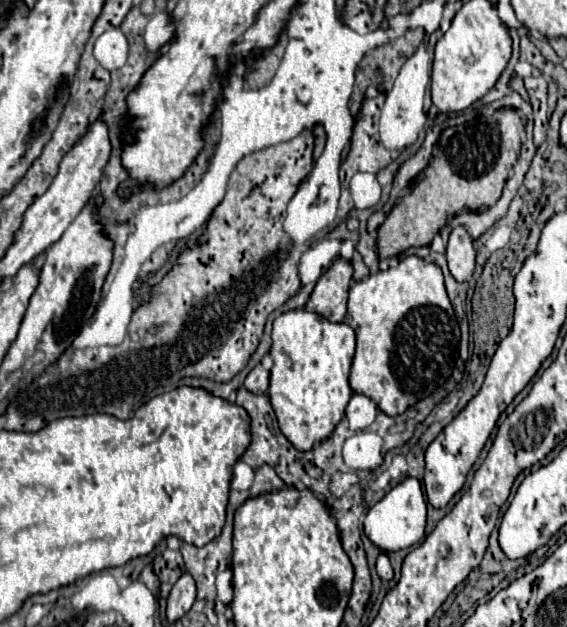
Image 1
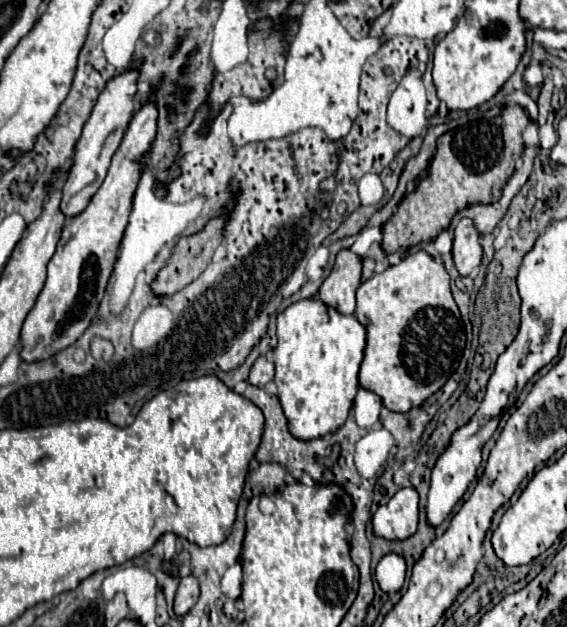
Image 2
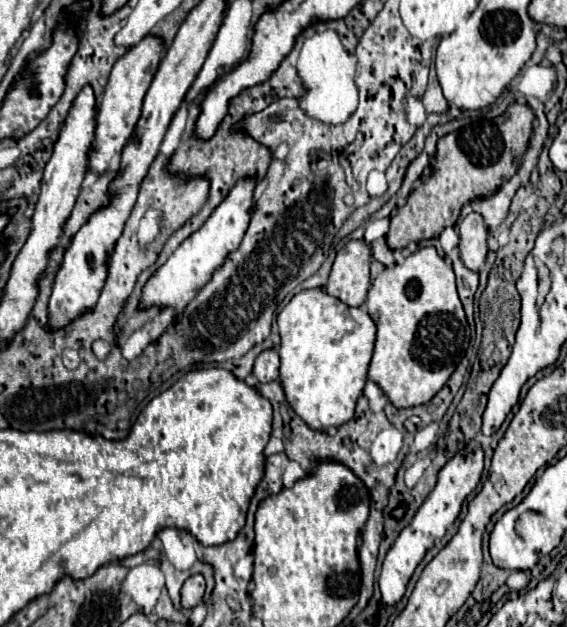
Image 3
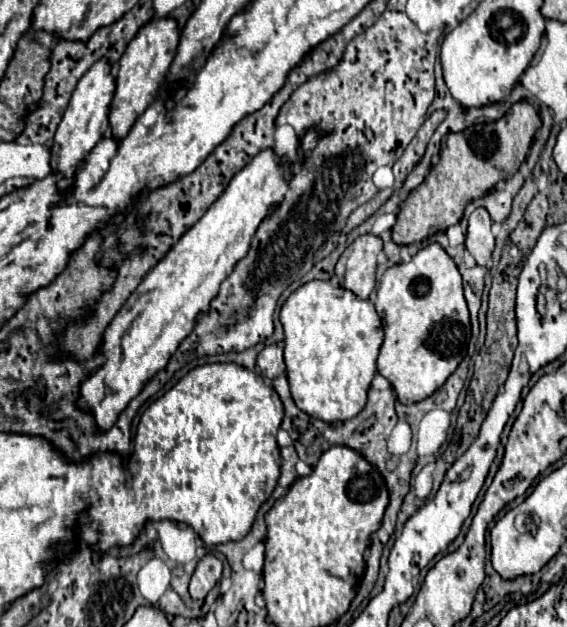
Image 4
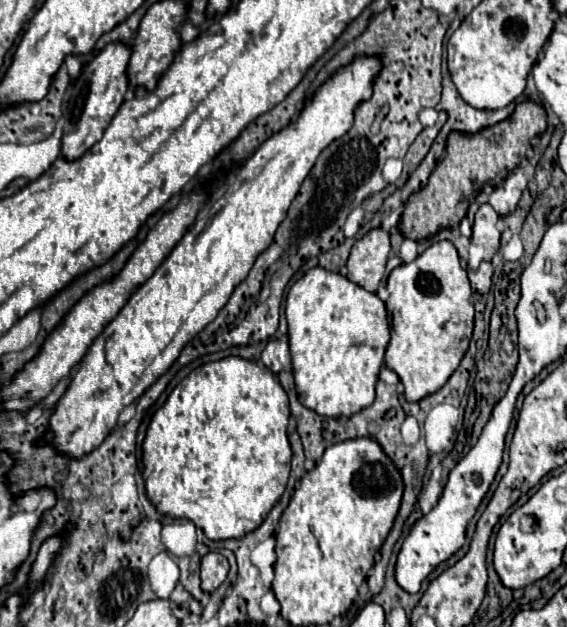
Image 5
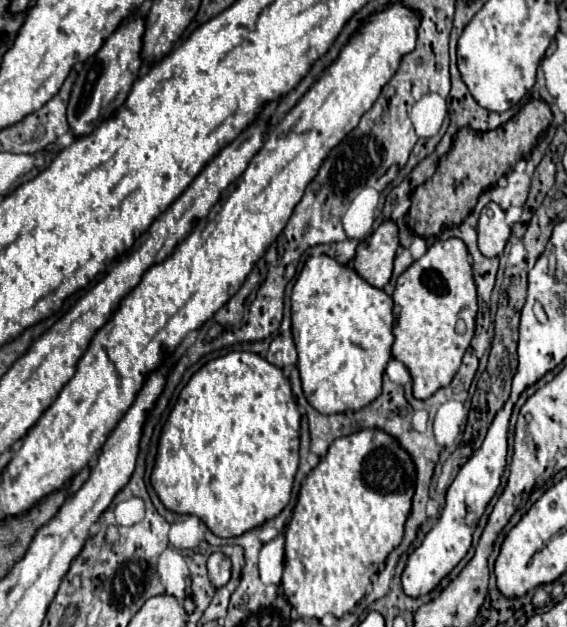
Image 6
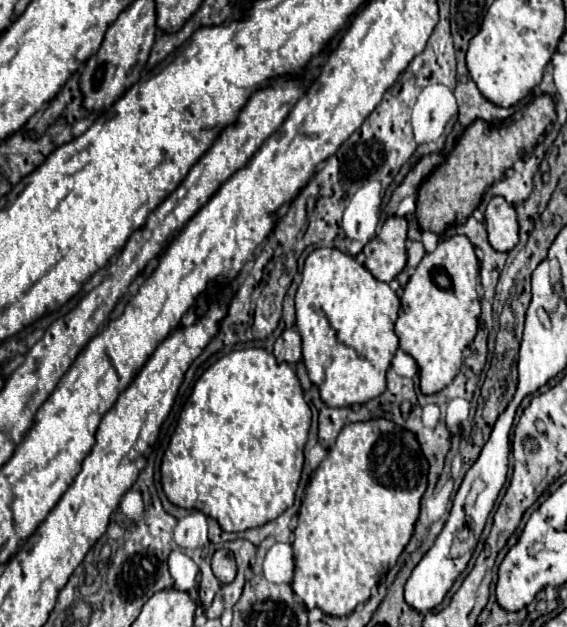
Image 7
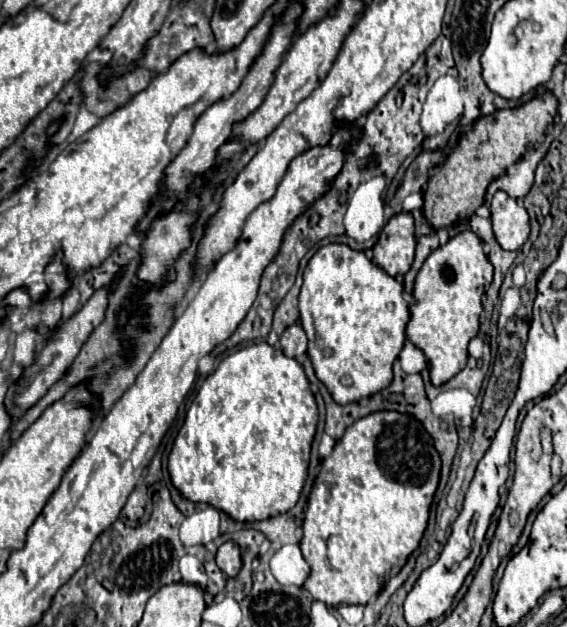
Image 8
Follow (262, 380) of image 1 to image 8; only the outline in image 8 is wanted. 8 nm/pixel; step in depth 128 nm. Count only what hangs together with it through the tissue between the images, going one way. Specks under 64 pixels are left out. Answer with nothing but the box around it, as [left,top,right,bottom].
[280,324,308,358]

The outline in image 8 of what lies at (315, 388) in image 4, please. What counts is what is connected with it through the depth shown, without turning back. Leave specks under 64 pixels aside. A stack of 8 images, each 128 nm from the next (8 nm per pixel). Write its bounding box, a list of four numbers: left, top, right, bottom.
[298,244,410,404]

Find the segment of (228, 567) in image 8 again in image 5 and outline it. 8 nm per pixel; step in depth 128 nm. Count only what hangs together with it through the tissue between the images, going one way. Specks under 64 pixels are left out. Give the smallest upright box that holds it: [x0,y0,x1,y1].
[200,552,228,592]

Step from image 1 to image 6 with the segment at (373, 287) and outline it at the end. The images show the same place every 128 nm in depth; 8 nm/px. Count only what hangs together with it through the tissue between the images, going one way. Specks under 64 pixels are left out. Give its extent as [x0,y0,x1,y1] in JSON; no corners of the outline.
[392,238,478,400]

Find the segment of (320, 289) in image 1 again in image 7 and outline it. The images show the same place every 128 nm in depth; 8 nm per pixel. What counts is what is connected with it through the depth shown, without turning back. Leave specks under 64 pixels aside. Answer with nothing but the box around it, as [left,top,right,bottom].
[364,216,406,282]

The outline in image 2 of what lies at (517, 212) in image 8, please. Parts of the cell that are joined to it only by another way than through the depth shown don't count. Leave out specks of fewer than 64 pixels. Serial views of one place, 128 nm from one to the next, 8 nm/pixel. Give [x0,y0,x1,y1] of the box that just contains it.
[452,218,482,276]

